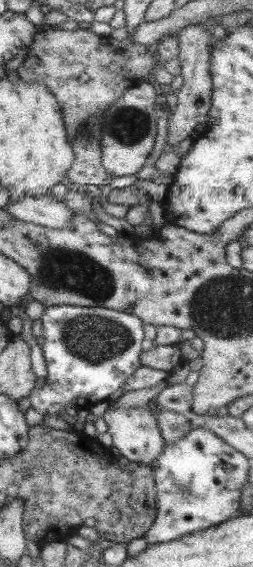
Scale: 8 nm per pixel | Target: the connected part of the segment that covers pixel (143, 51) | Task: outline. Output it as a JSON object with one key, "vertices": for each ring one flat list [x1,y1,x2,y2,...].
{"vertices":[[88,27,77,28,76,31,62,28,40,29,35,35,35,41,27,52,24,63,17,69,19,78,43,84,57,98,65,122,66,136,70,146,74,148,74,163,66,176,79,185,108,185,113,177,102,165,102,127,103,118,108,105,112,105,122,93,133,86,144,82,150,70,158,68,154,47,129,43,128,38,122,41,113,39,110,35,96,35]]}

